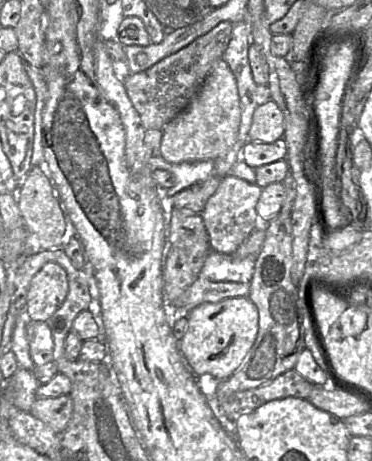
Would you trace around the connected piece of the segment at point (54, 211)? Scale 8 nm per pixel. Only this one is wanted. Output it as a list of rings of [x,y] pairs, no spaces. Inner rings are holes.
[[[39,166],[31,167],[27,173],[18,206],[26,227],[36,235],[42,250],[63,246],[63,212],[53,195],[51,179]]]

